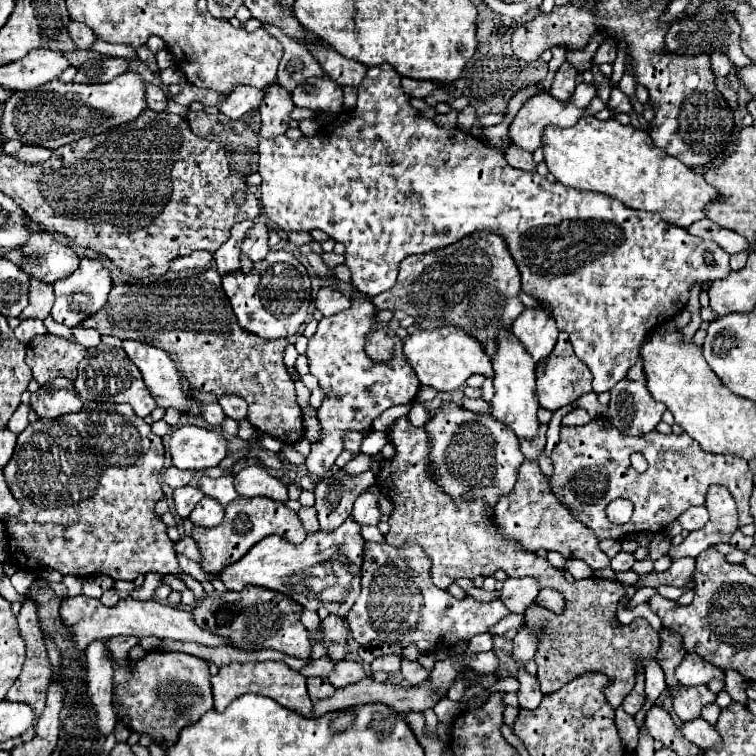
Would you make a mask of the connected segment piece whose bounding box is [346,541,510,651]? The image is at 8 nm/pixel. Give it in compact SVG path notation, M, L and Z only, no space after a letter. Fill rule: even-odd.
M386 541L364 543L362 591L346 617L358 645L366 645L374 639L386 643L400 641L402 645L416 641L420 651L438 651L444 647L448 651L460 639L472 639L478 633L486 633L492 625L510 615L498 599L492 603L480 603L474 597L458 601L432 583L430 567L432 563L428 563L428 557L418 544L392 547Z

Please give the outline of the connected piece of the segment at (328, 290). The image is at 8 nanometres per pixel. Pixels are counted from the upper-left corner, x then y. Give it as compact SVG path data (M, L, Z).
M322 287L318 291L314 303L322 315L334 315L334 313L350 307L350 299L344 297L342 291L338 291L336 287Z

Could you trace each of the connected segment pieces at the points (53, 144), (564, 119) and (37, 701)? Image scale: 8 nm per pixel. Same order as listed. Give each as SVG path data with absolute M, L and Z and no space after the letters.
M126 71L108 83L62 83L48 81L44 87L14 93L4 103L2 135L4 141L18 139L24 145L58 149L88 135L98 135L116 125L134 121L146 109L144 81L138 73Z
M580 83L576 87L576 93L570 101L556 101L552 95L548 93L540 93L540 95L534 95L532 99L528 99L522 109L518 111L518 115L514 117L514 121L510 123L510 129L508 129L508 137L512 141L512 145L524 149L524 151L530 151L534 153L540 145L542 145L542 133L548 125L556 125L556 127L572 127L584 113L584 109L588 107L588 103L596 97L596 85L586 85L586 83Z
M28 599L20 613L18 613L18 627L20 627L20 635L26 643L26 661L24 661L24 667L22 667L22 673L18 677L18 681L10 687L10 691L6 693L6 701L20 701L20 703L28 703L36 715L36 719L40 719L42 711L44 711L44 701L46 701L46 689L48 689L48 683L50 683L50 675L52 675L52 669L48 667L48 653L46 653L46 647L44 647L44 633L40 629L40 623L38 623L38 615L36 615L36 603L32 599Z

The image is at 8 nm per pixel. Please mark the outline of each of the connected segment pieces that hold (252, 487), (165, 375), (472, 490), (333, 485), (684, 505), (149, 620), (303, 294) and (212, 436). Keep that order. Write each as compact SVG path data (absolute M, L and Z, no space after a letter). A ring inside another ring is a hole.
M250 465L234 475L236 491L240 497L270 497L274 501L288 501L288 487L272 477L266 469Z
M122 341L122 349L140 369L142 379L158 407L176 407L182 413L200 415L200 401L186 399L180 387L176 363L170 359L166 351L160 351L140 341Z
M448 401L436 411L432 421L426 423L426 429L430 433L430 463L432 463L430 469L434 471L436 481L440 483L440 487L444 487L448 495L462 497L462 499L482 497L492 509L496 507L502 495L508 495L512 491L516 483L516 473L518 473L520 463L524 461L524 455L520 451L516 435L512 435L512 431L508 431L504 423L500 423L498 419L492 419L492 415L488 413L474 413L456 405L454 401Z
M340 471L338 475L328 475L316 483L316 511L320 521L320 531L334 531L340 527L352 513L354 499L376 483L372 471L360 473L356 477Z
M598 417L580 427L562 427L560 443L550 455L552 459L552 475L550 489L568 507L568 511L580 519L588 529L594 531L598 539L622 539L628 533L660 533L672 521L676 521L688 507L702 505L704 495L710 485L724 485L736 505L740 515L740 525L754 523L750 515L750 493L752 493L752 473L744 459L736 459L734 455L712 455L702 451L702 447L688 437L682 435L662 435L652 431L642 437L620 435L608 419ZM642 453L648 461L648 469L638 475L630 467L630 455ZM614 499L630 499L634 505L634 515L626 525L614 525L606 519L606 505Z
M86 595L76 597L64 597L60 603L60 621L72 631L72 641L82 651L98 639L108 639L114 635L134 635L134 637L160 637L160 639L180 639L180 641L196 641L208 647L220 647L226 645L226 639L212 635L210 631L200 629L190 611L170 607L166 603L160 603L156 599L138 601L132 597L122 597L114 607L104 607L100 599L90 599Z
M270 251L262 261L256 261L250 273L236 271L236 275L222 275L224 293L240 321L240 327L264 339L294 337L308 315L310 277L306 267L286 251Z
M192 425L178 427L170 437L172 465L192 471L216 467L228 453L226 445L226 439L216 431Z

